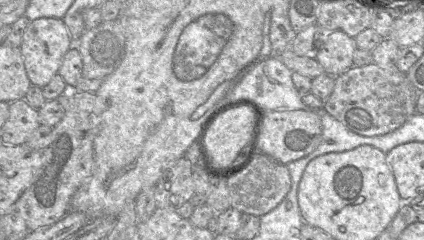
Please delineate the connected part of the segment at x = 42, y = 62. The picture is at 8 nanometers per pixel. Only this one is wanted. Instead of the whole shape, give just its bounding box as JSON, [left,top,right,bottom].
[20,18,73,87]

